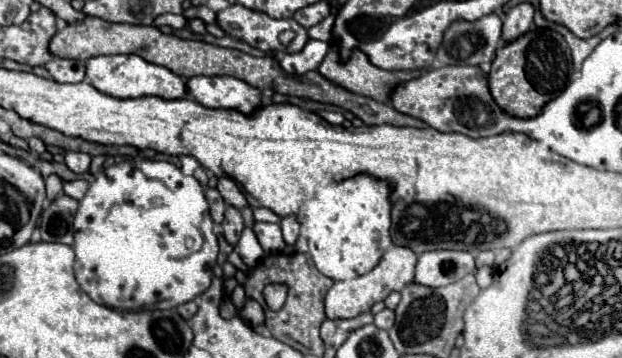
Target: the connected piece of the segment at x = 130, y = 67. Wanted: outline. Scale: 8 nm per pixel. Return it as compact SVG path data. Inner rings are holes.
M117 54L117 56L95 56L87 60L87 78L89 82L103 94L113 98L143 98L143 96L159 96L163 100L179 100L187 96L187 82L173 74L171 70L149 64L141 56L135 54Z

